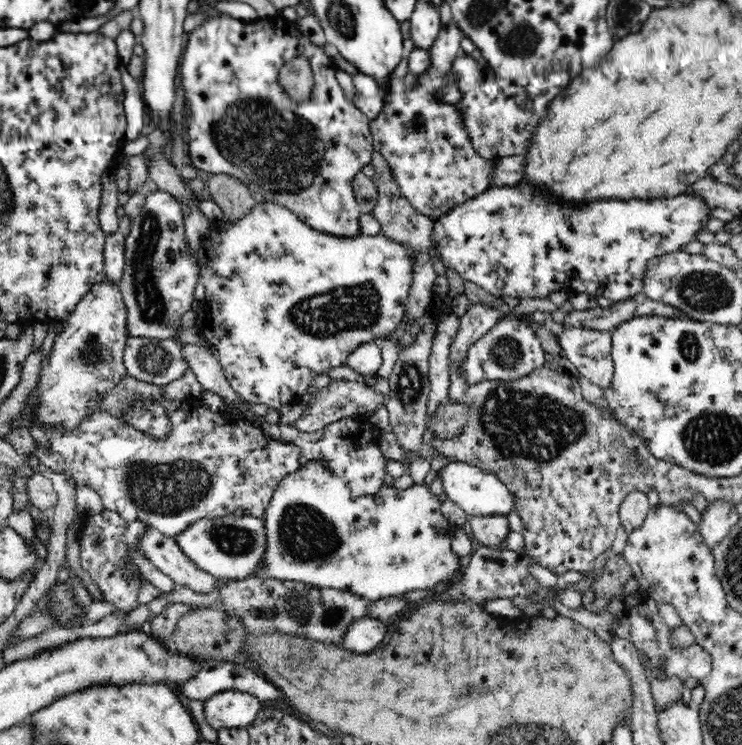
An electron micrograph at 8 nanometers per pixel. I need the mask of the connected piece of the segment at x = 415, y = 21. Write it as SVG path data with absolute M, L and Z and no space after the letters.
M420 2L410 22L410 39L418 50L429 54L443 26L438 11L431 9L430 4Z

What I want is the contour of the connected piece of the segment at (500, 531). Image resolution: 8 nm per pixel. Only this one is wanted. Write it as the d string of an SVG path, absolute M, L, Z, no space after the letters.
M490 514L468 517L467 530L476 545L495 548L511 531L506 515Z

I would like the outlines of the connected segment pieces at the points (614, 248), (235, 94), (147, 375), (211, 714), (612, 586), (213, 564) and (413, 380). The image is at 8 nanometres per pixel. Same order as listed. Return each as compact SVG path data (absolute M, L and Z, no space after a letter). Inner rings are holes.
M526 179L516 185L492 186L485 193L466 201L464 205L457 206L452 212L440 218L434 226L433 246L440 254L443 264L447 268L455 270L463 279L474 282L484 290L494 296L501 298L503 296L512 296L516 298L547 298L551 292L559 290L568 291L570 294L586 293L597 299L599 296L610 298L613 301L626 300L642 291L642 279L644 266L648 258L668 254L676 251L676 246L690 242L695 239L695 235L703 229L703 225L709 218L710 208L702 204L700 200L694 200L694 197L686 194L678 195L672 198L662 199L644 199L644 198L598 198L598 200L586 200L586 202L574 202L574 198L558 198L554 192L546 190L552 188L544 186L545 183L533 182L532 179Z
M214 14L204 18L204 22L187 37L175 76L177 85L188 91L192 101L193 117L187 124L192 165L209 175L225 174L238 179L252 193L260 192L265 200L289 208L302 222L318 231L356 235L358 216L362 212L353 191L353 180L368 164L372 164L375 148L371 119L354 102L346 100L344 90L334 75L341 67L338 57L330 50L310 43L308 37L301 34L296 22L279 15L240 21ZM298 54L309 58L318 87L314 94L310 94L310 106L294 102L280 80L285 62Z
M130 337L122 346L122 366L130 376L158 385L170 384L187 368L174 341Z
M220 690L207 698L205 718L213 728L248 726L265 704L245 690Z
M616 553L611 556L602 570L602 576L581 593L582 607L589 614L600 614L602 606L608 604L610 596L623 590L623 586L631 577L631 567L624 555Z
M202 516L190 522L184 530L174 534L174 541L187 561L212 577L244 579L255 570L262 554L262 520L256 517Z
M426 326L425 333L417 338L417 344L406 347L405 352L398 355L389 378L390 391L383 400L383 405L389 410L392 431L396 432L400 443L408 449L422 449L419 435L427 426L427 409L431 393L429 356L435 333L434 328Z

